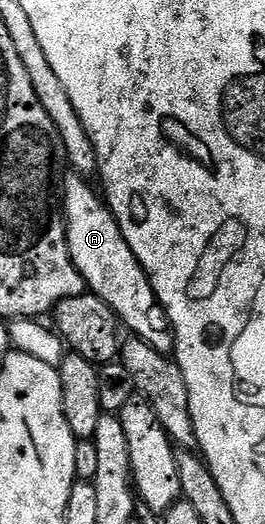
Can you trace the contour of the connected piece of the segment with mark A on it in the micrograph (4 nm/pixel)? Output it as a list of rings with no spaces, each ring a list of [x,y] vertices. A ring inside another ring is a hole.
[[[70,175],[62,185],[60,204],[66,216],[68,251],[72,255],[72,263],[85,279],[87,290],[104,299],[104,303],[108,303],[119,322],[133,336],[148,343],[148,347],[156,347],[156,351],[173,354],[176,333],[170,324],[170,314],[154,293],[154,282],[146,274],[138,255],[132,251],[130,238],[122,234],[120,222],[110,212],[99,190],[90,185],[93,184],[87,178],[77,175]]]

